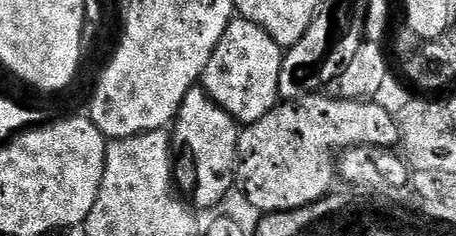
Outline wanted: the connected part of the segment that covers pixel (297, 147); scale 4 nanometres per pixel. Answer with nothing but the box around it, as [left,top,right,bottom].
[236,91,399,214]

